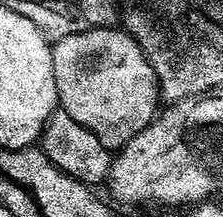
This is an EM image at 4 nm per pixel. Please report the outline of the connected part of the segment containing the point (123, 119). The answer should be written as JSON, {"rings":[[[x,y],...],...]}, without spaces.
{"rings":[[[118,27],[81,30],[72,36],[62,36],[51,44],[53,78],[59,95],[58,107],[85,130],[97,134],[108,150],[118,150],[145,126],[149,126],[161,108],[161,95],[154,66],[147,61],[138,42]]]}

